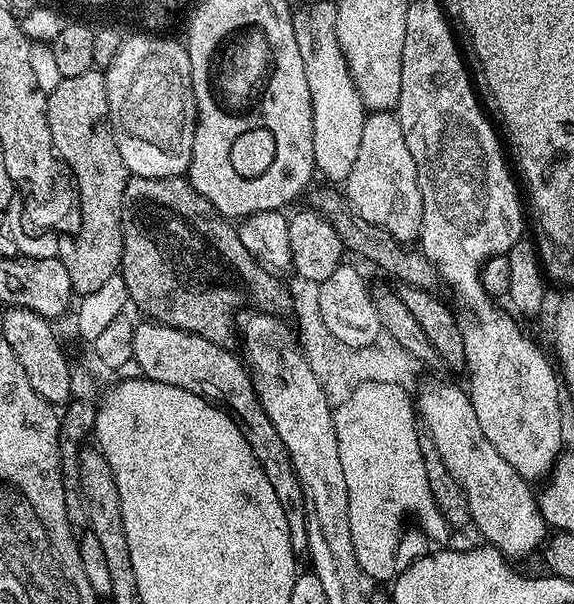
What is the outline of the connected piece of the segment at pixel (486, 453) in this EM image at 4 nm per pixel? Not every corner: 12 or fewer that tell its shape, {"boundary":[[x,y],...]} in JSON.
{"boundary":[[425,383],[416,410],[476,532],[523,557],[549,527],[470,394]]}

